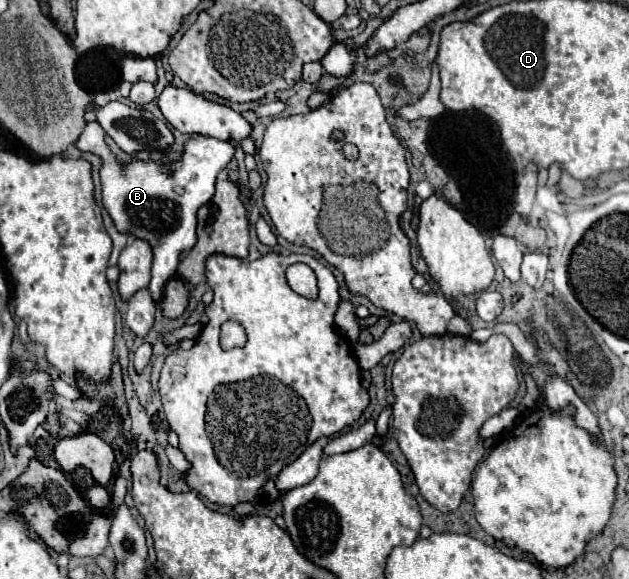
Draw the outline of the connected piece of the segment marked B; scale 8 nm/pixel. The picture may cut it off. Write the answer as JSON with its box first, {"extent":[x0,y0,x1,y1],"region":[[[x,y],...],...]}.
{"extent":[76,122,236,302],"region":[[[88,122],[76,146],[80,150],[90,150],[100,154],[104,166],[100,170],[102,180],[102,202],[112,216],[120,232],[130,232],[136,238],[144,238],[154,252],[152,262],[152,282],[150,292],[158,302],[164,284],[176,274],[180,252],[190,250],[196,240],[196,212],[214,196],[214,180],[222,168],[234,158],[236,144],[232,140],[218,140],[212,136],[192,136],[186,142],[184,158],[172,166],[158,166],[154,162],[130,162],[122,168],[116,156],[110,152],[102,126],[98,122]]]}

